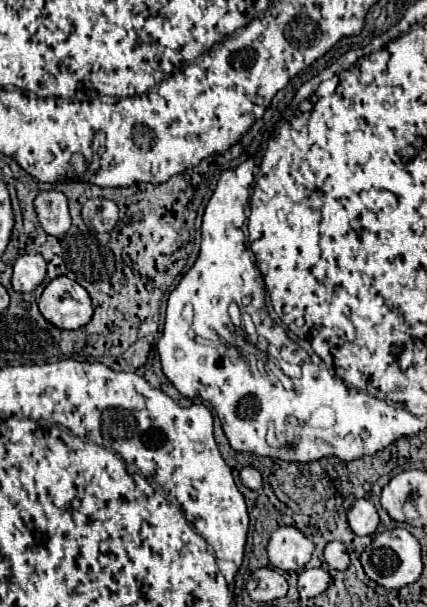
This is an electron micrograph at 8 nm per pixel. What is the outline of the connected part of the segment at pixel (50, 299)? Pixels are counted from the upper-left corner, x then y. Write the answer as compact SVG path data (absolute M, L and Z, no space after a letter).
M58 276L44 288L38 308L46 320L64 330L76 330L92 318L88 292L68 276Z

